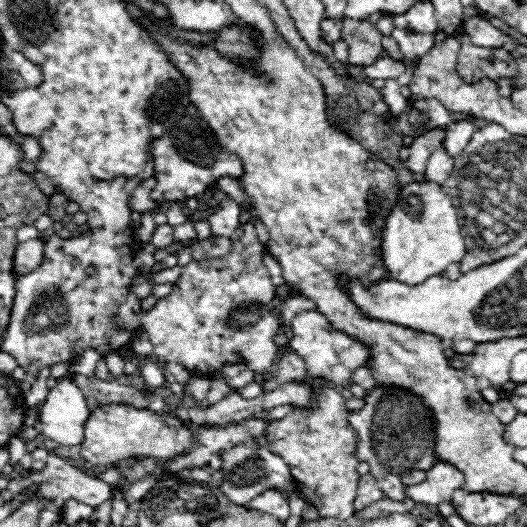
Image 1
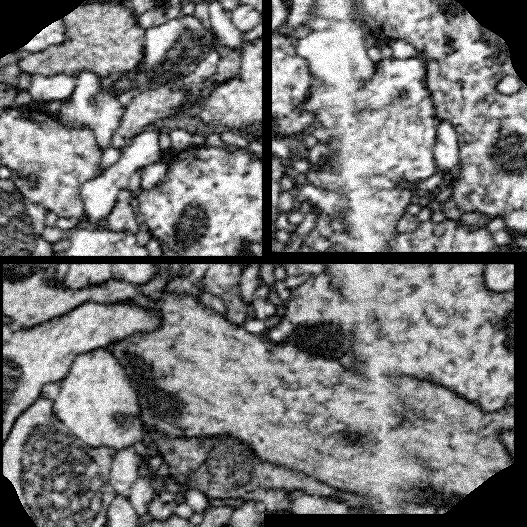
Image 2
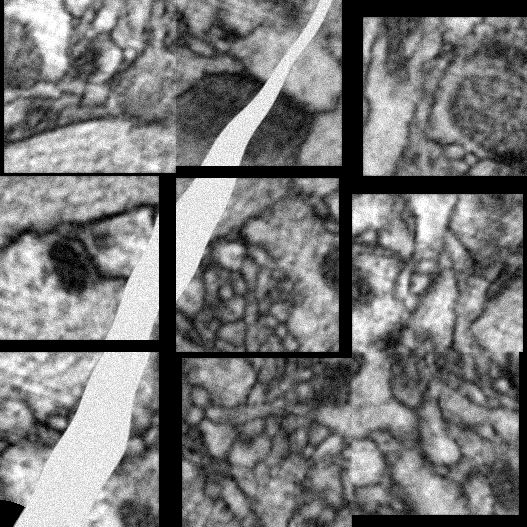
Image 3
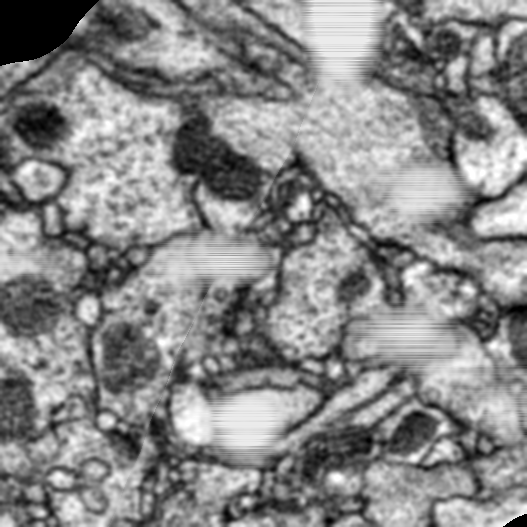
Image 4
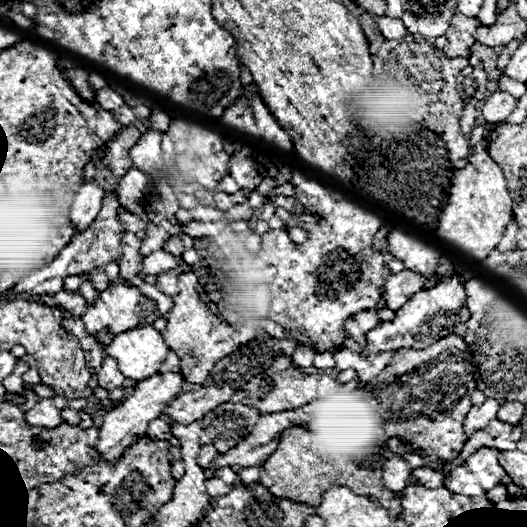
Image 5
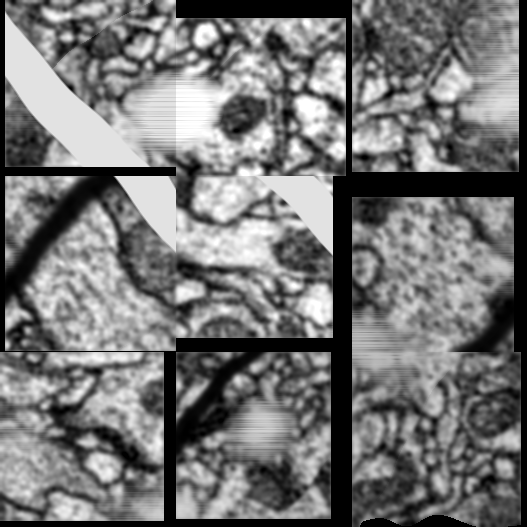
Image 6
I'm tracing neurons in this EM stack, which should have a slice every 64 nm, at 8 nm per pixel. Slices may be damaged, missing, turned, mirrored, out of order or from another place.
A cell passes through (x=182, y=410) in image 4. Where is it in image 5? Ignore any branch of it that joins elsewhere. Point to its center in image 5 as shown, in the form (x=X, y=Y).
(x=140, y=352)

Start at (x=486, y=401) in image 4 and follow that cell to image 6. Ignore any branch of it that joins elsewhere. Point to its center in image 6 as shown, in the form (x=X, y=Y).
(x=141, y=405)

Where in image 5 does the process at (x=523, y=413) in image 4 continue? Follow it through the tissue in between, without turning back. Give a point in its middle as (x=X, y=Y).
(x=479, y=418)

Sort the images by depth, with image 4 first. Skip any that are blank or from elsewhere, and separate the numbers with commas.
4, 1, 2, 6, 3, 5

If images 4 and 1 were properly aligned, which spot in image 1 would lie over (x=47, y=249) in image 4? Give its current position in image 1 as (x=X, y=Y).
(x=15, y=180)

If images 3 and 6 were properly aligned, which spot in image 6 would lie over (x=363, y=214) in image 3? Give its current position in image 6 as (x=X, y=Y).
(x=315, y=114)

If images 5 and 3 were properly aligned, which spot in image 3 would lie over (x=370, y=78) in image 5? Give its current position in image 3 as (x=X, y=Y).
(x=134, y=128)

